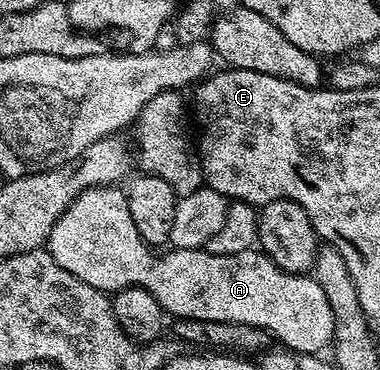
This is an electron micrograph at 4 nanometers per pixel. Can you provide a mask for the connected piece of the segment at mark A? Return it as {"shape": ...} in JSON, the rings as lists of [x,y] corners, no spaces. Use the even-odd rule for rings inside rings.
{"shape":[[[114,185],[86,188],[56,221],[48,240],[48,250],[56,265],[68,269],[68,273],[98,291],[117,293],[129,287],[144,288],[152,293],[152,297],[156,297],[163,312],[170,317],[228,324],[242,323],[266,332],[275,340],[278,338],[283,348],[303,353],[321,352],[321,347],[325,343],[327,346],[332,339],[332,309],[328,305],[328,297],[324,297],[324,289],[316,285],[314,278],[290,275],[287,271],[280,270],[258,249],[235,255],[211,255],[205,249],[170,249],[162,253],[167,255],[155,253],[131,228],[130,214],[126,212],[126,191]]]}

